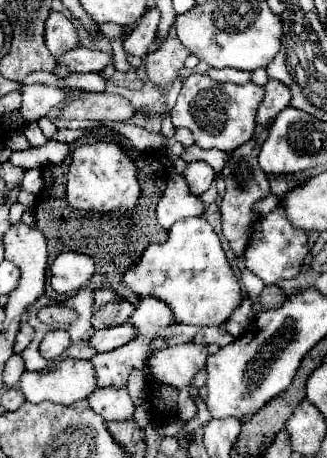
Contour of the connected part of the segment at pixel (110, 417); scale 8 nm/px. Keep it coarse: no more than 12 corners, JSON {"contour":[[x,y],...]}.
{"contour":[[98,389],[88,397],[104,421],[134,415],[128,389]]}

